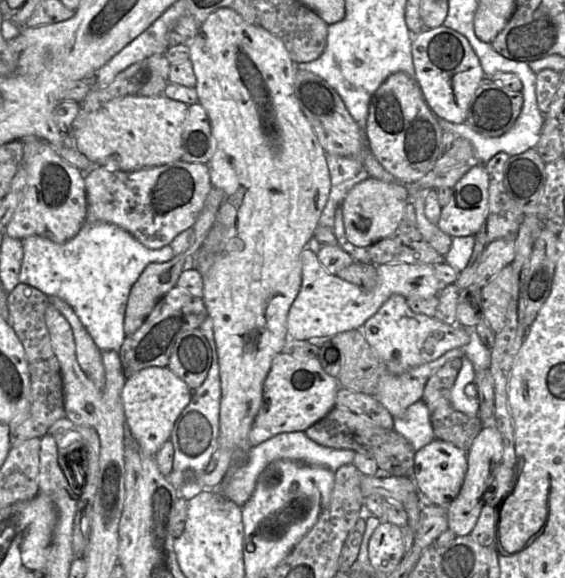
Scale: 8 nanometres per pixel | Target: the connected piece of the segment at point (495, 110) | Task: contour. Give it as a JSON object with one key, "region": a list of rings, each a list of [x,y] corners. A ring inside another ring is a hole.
{"region":[[[484,76],[469,104],[465,123],[483,136],[498,137],[514,125],[522,106],[522,91],[510,90]]]}

